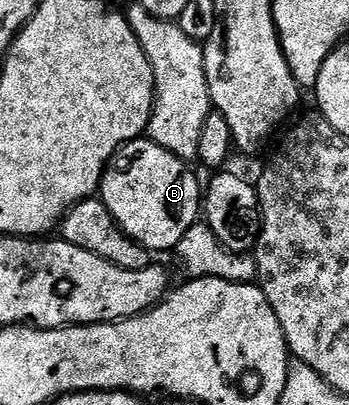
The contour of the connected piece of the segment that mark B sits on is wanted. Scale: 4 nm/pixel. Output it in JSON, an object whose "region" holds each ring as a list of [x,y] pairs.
{"region":[[[147,139],[127,141],[105,167],[98,196],[123,233],[159,255],[163,249],[175,250],[182,235],[201,216],[202,181],[188,169],[189,162],[166,151],[166,147],[158,147],[158,143]]]}

